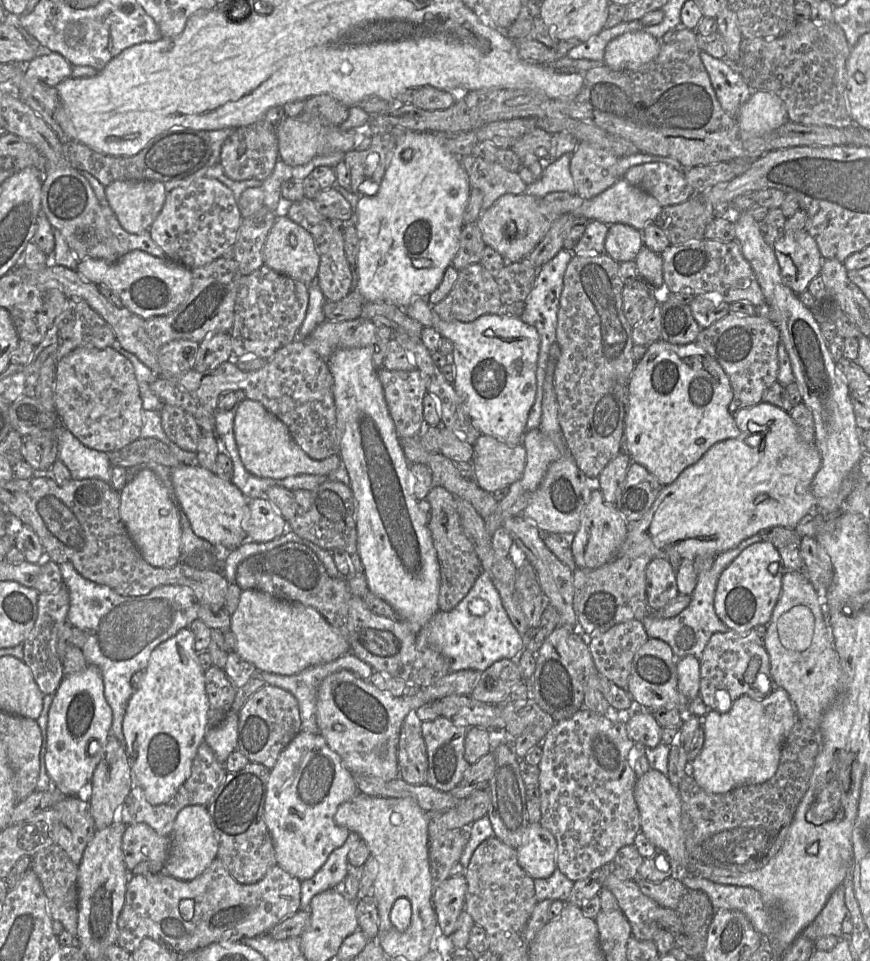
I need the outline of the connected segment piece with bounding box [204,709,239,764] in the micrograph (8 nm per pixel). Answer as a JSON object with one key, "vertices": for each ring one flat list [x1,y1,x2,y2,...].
{"vertices":[[233,709,217,726,206,731,204,742,212,749,218,762,225,764,230,754,237,749,239,713]]}

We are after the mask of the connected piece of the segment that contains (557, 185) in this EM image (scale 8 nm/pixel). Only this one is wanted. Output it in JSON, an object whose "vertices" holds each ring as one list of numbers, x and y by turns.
{"vertices":[[571,153,546,162,541,177,526,185,525,193,543,198,552,192,576,194,570,172]]}

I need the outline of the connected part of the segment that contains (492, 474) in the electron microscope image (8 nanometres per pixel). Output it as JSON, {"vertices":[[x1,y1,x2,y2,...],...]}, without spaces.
{"vertices":[[481,434,474,444,475,481,489,493,509,488,522,477,526,459,522,443,509,447,492,436]]}

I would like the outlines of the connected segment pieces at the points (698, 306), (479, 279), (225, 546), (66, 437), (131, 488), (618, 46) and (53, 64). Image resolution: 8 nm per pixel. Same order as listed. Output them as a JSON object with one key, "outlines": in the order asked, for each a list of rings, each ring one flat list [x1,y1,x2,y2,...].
{"outlines":[[[708,292,695,296,689,306,700,328,705,329,728,315,730,304,724,301,721,294]],[[475,263,458,271,458,278,449,294,432,308,444,321,467,323,486,314,497,314,502,305,495,277,480,263]],[[181,464,171,470,171,481,178,503,186,514,194,534,224,552,247,541,242,528,248,499,231,482,199,465]],[[58,425,58,460,69,470,72,479,82,480,96,478,111,482,109,455,83,445,63,425]],[[140,469,119,492,120,517,129,537,143,559,156,568,171,568,181,561,181,525,179,513,167,488,156,474]],[[626,32,607,44,603,63,612,70,637,70,653,60,660,47,661,41,646,32]],[[58,53,37,56,27,65,25,75,55,87,65,79,72,77,73,66]]]}

